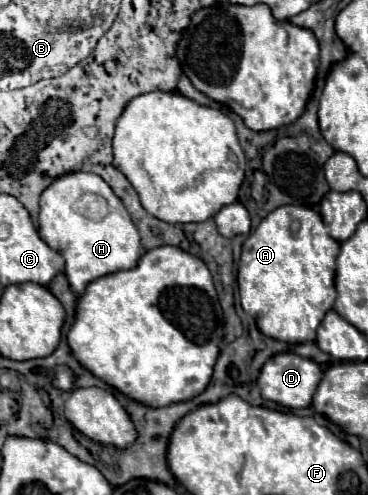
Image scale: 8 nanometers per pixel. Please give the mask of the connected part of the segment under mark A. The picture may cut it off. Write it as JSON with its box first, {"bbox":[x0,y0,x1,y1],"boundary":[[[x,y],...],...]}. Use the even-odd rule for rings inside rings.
{"bbox":[238,205,340,343],"boundary":[[[282,205],[274,209],[274,213],[266,215],[242,245],[242,257],[238,263],[238,291],[242,309],[252,315],[258,323],[258,329],[272,339],[286,343],[314,341],[314,333],[322,317],[332,309],[336,299],[334,271],[338,251],[340,243],[330,237],[330,229],[326,229],[320,213],[313,207]]]}

